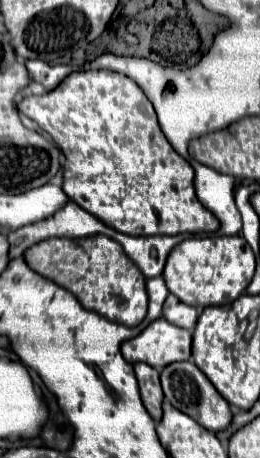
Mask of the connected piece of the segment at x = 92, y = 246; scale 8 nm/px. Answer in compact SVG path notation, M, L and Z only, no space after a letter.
M107 236L89 238L49 238L25 252L29 268L41 276L63 286L81 302L83 308L93 310L113 322L137 326L147 316L147 290L145 276L127 258L123 248Z

